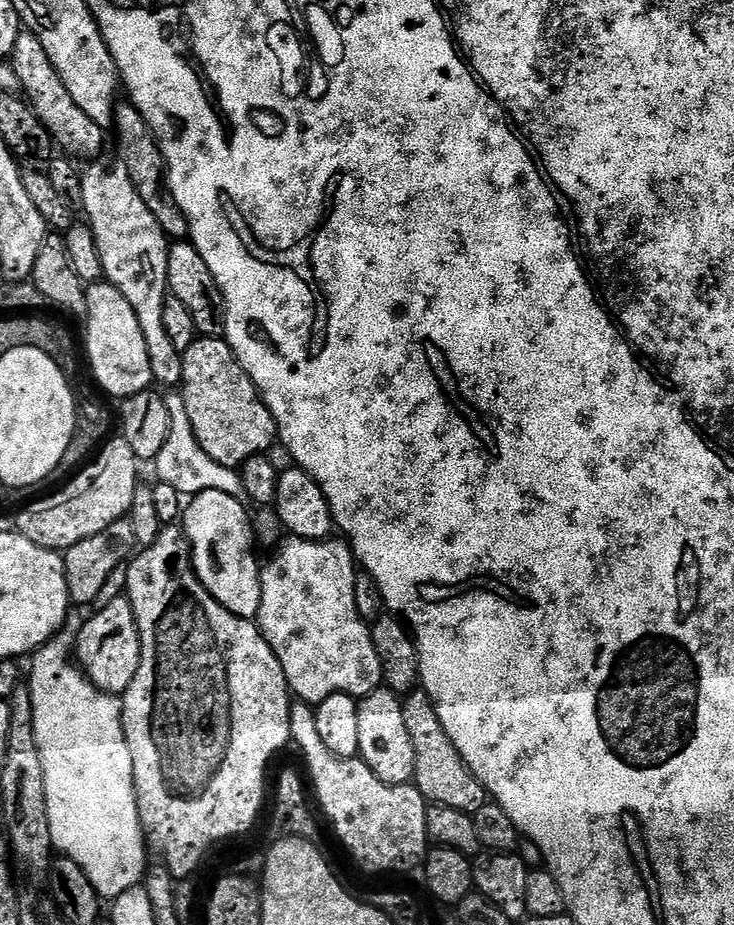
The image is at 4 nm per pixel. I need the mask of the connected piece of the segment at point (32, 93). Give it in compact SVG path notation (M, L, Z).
M27 30L20 31L18 40L14 42L10 63L20 83L19 91L23 99L27 100L32 107L32 113L39 118L42 126L51 134L53 145L59 151L60 148L64 151L61 153L77 161L88 162L99 157L96 155L104 148L105 129L90 122L90 118L86 118L86 114L82 114L82 110L74 106L74 98L70 98L66 86L62 86L62 78L58 78L58 70L54 70L45 48L42 47L42 42L38 42L34 33Z

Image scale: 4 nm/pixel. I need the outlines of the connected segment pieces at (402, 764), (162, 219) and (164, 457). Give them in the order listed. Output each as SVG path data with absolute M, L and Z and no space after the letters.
M386 686L375 688L368 696L359 701L358 710L358 753L359 759L365 760L387 784L406 784L415 777L416 759L414 742L406 730L406 718L401 697L391 692Z
M130 102L117 103L111 131L116 132L116 152L120 155L119 167L130 178L134 190L138 190L138 198L142 198L150 214L158 218L158 226L162 226L165 236L176 242L183 241L189 235L188 220L174 202L171 192L162 190L162 185L166 180L164 155L160 153L160 145L156 143L156 138L152 135L146 118L142 118L142 114Z
M169 391L162 398L165 408L167 438L162 450L157 454L152 467L156 470L156 478L159 483L170 485L178 490L182 496L193 496L206 490L221 490L224 494L247 505L250 502L246 488L242 484L239 471L222 466L210 458L202 446L196 440L193 427L190 426L189 414L186 412L185 400L181 393Z

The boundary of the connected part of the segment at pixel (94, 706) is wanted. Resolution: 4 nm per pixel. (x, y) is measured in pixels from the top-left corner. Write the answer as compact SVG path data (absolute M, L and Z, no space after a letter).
M69 611L59 632L44 647L36 649L31 657L32 677L27 677L26 683L32 695L34 738L42 758L52 847L67 859L78 862L96 893L111 902L145 879L146 837L140 827L136 805L134 762L124 737L121 697L107 695L101 688L95 688L83 668L73 659L76 639L86 619L85 613L80 612L83 611Z

